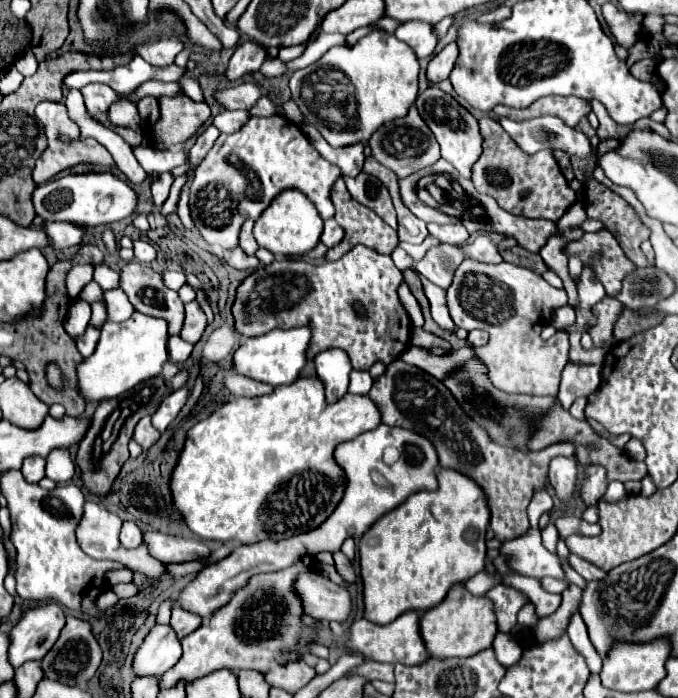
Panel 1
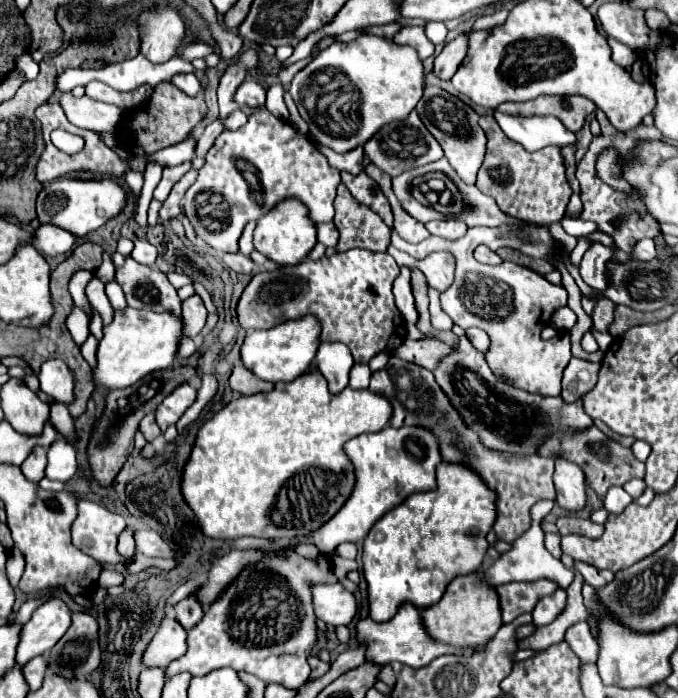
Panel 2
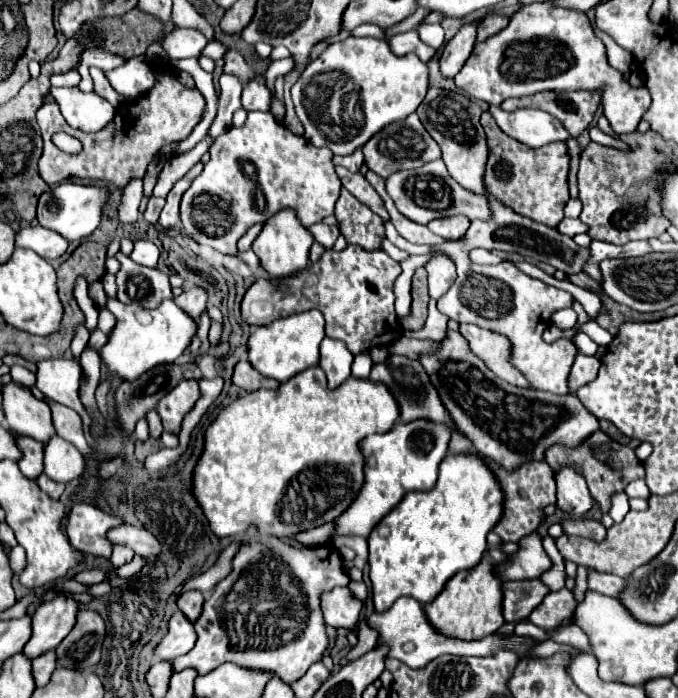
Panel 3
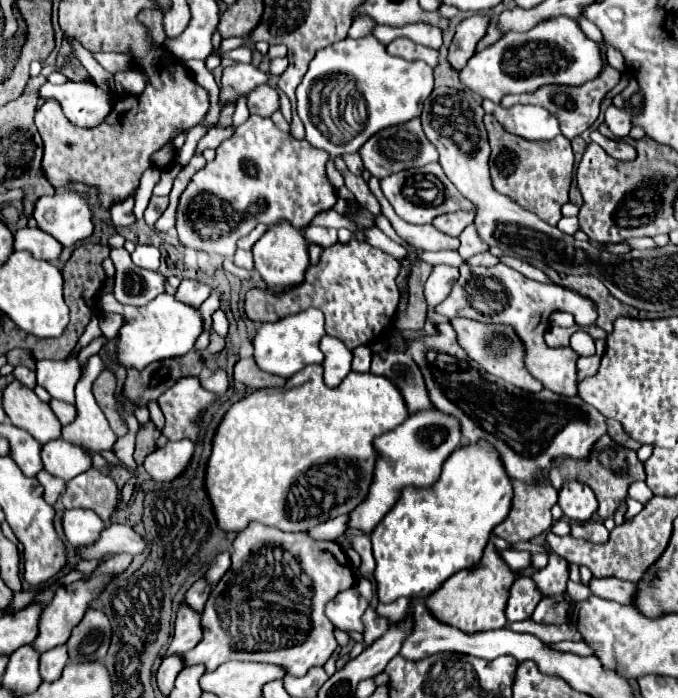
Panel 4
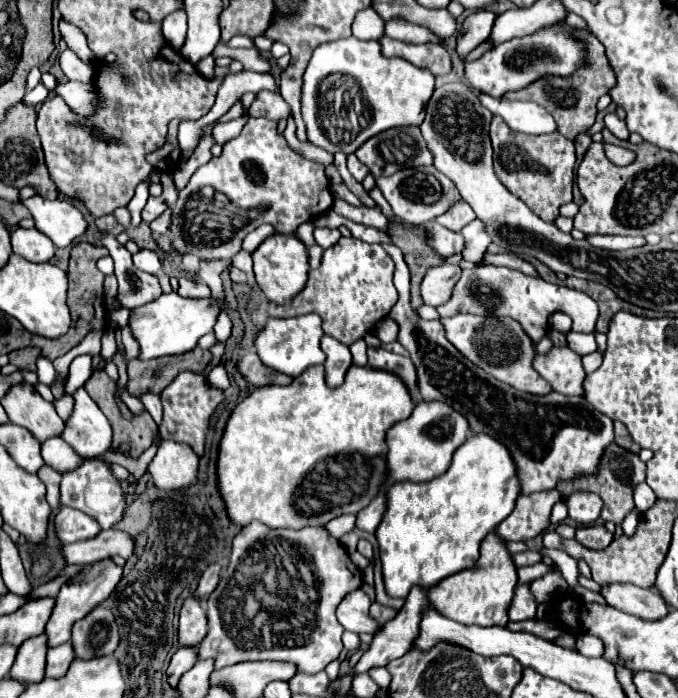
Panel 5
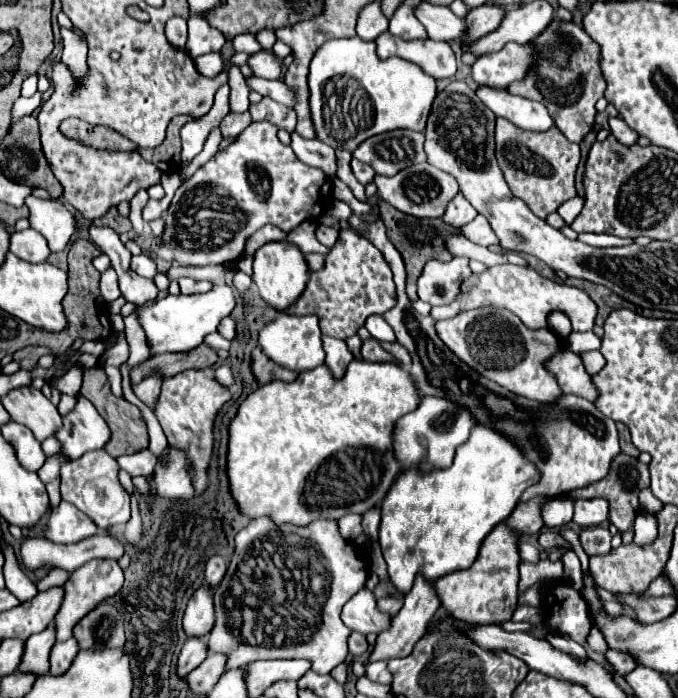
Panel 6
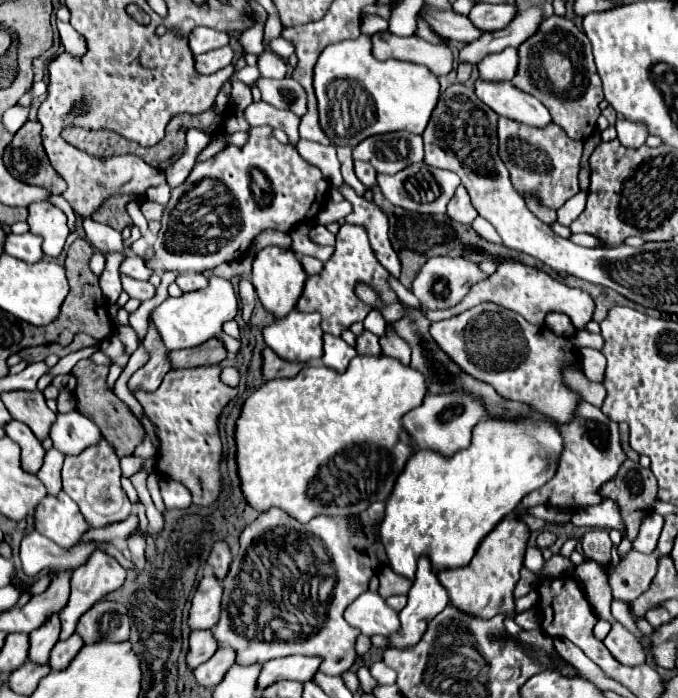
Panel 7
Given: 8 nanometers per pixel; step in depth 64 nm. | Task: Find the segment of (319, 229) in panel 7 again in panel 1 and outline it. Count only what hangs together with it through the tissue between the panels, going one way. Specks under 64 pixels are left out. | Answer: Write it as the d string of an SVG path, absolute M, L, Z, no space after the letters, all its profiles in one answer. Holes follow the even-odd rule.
M332 218L332 220L326 220L326 222L324 222L324 232L322 232L322 236L320 236L320 242L326 244L328 248L332 248L332 246L336 246L342 238L344 238L344 228L342 228L334 218Z

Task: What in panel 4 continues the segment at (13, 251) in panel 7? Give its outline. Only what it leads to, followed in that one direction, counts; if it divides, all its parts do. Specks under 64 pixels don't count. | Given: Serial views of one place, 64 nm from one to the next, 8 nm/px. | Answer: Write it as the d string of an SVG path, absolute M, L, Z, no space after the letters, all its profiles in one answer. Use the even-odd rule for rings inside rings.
M26 226L26 228L16 230L14 250L28 250L34 258L52 262L60 256L64 246L58 240L54 240L54 236L48 236L44 230Z

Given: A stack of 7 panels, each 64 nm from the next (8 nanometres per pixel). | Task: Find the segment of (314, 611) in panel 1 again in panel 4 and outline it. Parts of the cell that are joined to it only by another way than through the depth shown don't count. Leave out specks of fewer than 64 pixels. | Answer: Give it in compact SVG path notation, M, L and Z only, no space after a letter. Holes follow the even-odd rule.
M348 588L344 592L338 592L338 596L326 604L326 616L340 630L362 632L360 618L366 608L368 602L356 592L356 588Z

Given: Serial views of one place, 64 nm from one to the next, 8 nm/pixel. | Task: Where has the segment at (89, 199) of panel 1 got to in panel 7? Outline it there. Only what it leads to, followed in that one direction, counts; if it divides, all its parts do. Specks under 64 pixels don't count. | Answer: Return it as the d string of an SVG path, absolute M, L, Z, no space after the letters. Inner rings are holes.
M32 202L28 206L28 212L30 232L40 234L44 238L44 254L56 258L62 252L64 242L70 234L66 214L60 208L52 206L50 202Z

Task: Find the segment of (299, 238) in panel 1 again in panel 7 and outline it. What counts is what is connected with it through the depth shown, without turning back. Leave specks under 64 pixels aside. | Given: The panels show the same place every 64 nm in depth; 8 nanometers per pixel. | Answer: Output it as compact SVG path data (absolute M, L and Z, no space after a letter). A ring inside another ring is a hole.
M264 248L256 254L254 258L254 266L252 266L252 284L256 288L256 294L260 298L260 302L264 304L266 310L274 312L276 318L284 318L298 302L302 290L304 290L304 282L306 282L306 272L302 262L298 260L296 252L292 252L290 248Z

